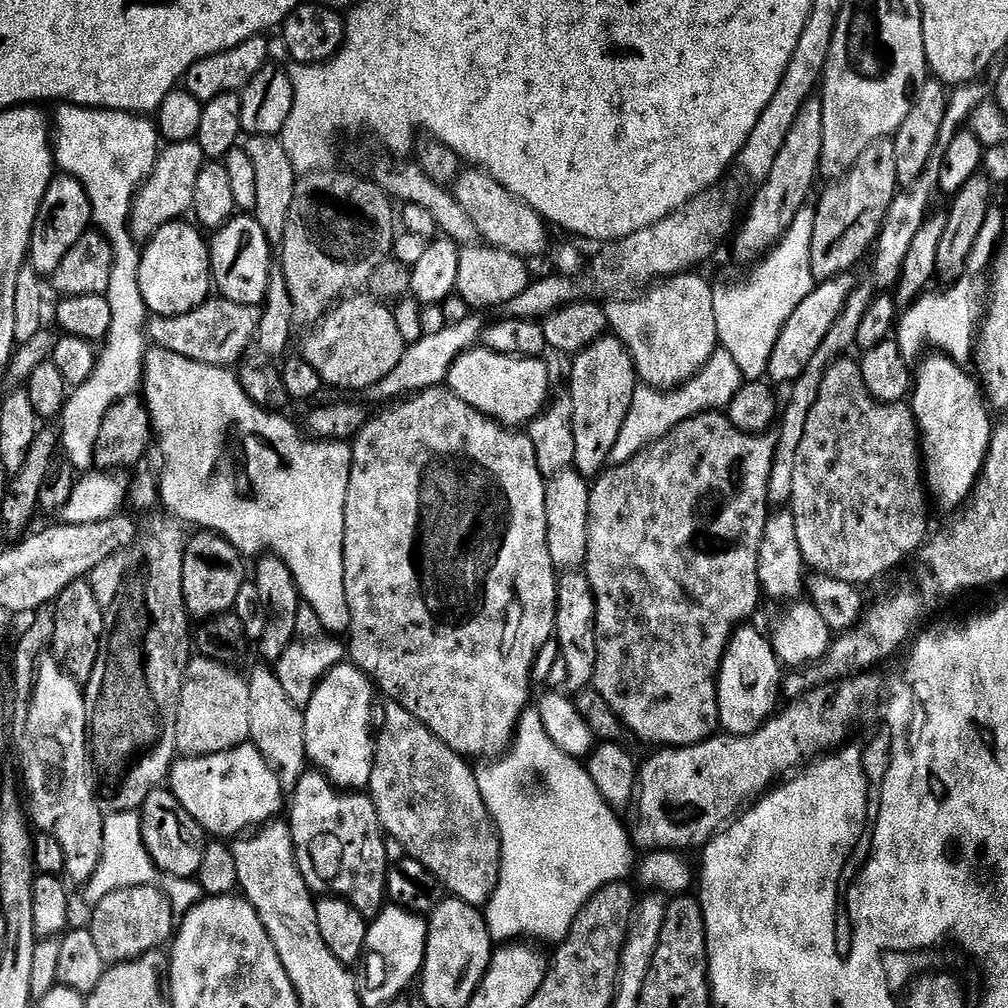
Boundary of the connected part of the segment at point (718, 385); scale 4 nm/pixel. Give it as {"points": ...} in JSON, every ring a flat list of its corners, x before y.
{"points":[[717,347,715,354,700,368,700,372,692,376,685,384,674,389,659,389,645,384,637,385,630,413,627,414,622,430,619,431,618,439,611,450,610,462,613,465,625,464,641,449,660,440,674,426,680,425,682,421,686,421,698,413,727,409,733,394,743,383,741,370,734,362,734,358,730,357,729,351]]}

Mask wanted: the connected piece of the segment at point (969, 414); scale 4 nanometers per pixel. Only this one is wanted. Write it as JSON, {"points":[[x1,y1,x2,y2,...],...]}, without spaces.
{"points":[[943,354,925,355,922,363,914,376,910,407,920,430,926,491,935,503,955,513,968,503,984,468,994,420,988,417,990,408,977,377,967,367]]}

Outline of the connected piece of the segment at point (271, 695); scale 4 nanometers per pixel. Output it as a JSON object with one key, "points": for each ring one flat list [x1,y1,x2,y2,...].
{"points":[[260,666,247,677,250,686,250,730,251,743,268,759,268,763,280,773,280,783,285,789,295,788,298,778,306,770,306,722,304,710,290,702,290,694,282,687,275,671,268,666]]}

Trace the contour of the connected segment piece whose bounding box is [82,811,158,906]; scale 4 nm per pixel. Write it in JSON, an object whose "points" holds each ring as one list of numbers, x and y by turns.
{"points":[[113,811,111,814,105,815,102,858,98,862,98,870,94,870,94,874,82,888,85,898,89,900,89,905,94,906,98,902,102,902,102,898,106,898,106,894,114,894,114,890,157,883,158,869,155,861,152,860,152,855,148,853,144,845,140,817,139,811]]}

